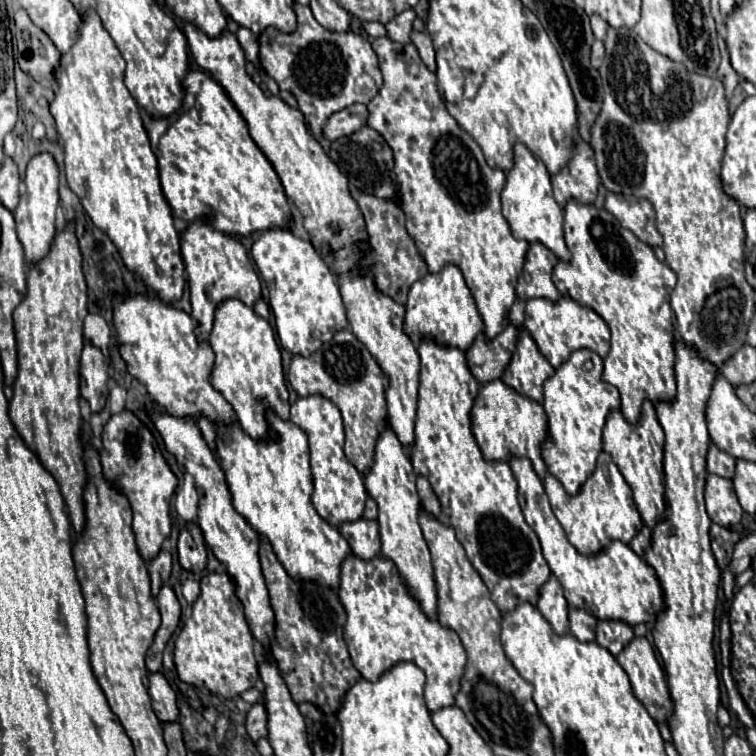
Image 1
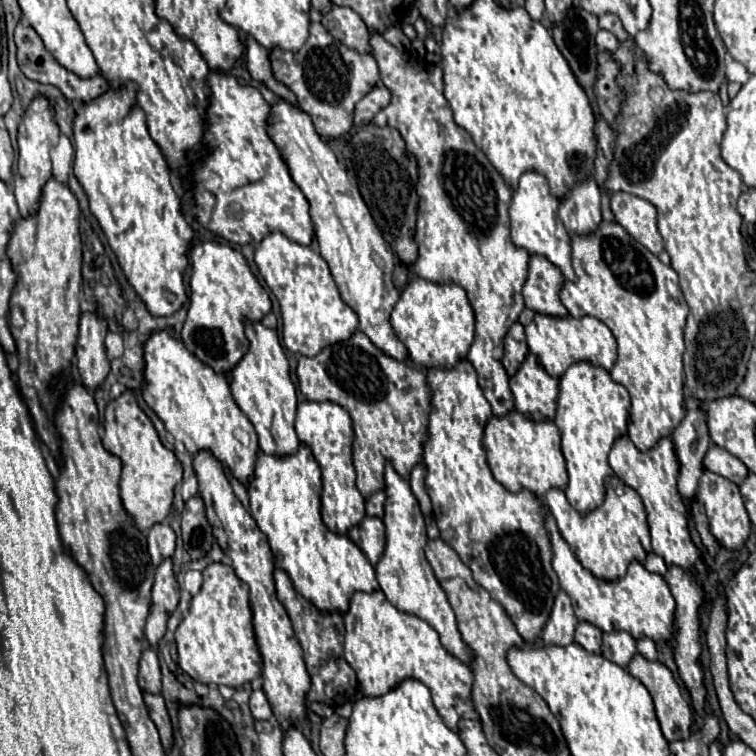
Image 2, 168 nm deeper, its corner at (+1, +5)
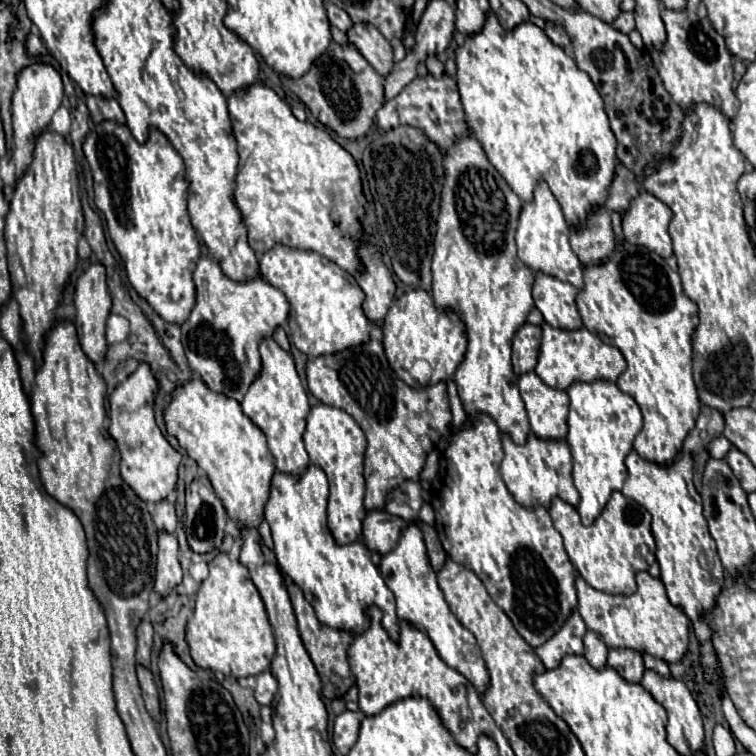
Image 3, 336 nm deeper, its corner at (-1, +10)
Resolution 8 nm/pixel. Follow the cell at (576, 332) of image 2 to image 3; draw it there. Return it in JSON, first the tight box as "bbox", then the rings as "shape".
{"bbox":[535,322,627,390],"shape":[[[541,322],[541,346],[539,346],[535,372],[547,386],[567,390],[575,380],[589,382],[589,380],[605,378],[615,382],[619,374],[625,370],[625,366],[627,364],[619,348],[611,344],[603,344],[595,332],[589,332],[587,328],[563,330],[563,328],[553,328],[547,322]]]}

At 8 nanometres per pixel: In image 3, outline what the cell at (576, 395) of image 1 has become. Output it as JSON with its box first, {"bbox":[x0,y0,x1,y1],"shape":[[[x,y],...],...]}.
{"bbox":[567,380,643,526],"shape":[[[593,380],[593,382],[573,382],[567,388],[569,394],[569,418],[567,418],[567,444],[571,448],[571,456],[573,456],[573,480],[575,486],[579,490],[579,504],[577,504],[577,512],[579,516],[583,516],[583,524],[589,526],[593,524],[593,520],[601,514],[603,506],[607,504],[609,496],[613,490],[621,490],[625,476],[627,476],[627,468],[623,464],[625,456],[633,450],[633,440],[639,434],[641,426],[643,426],[643,418],[641,418],[641,410],[637,406],[637,402],[633,400],[633,396],[621,392],[617,388],[615,382],[609,380]]]}

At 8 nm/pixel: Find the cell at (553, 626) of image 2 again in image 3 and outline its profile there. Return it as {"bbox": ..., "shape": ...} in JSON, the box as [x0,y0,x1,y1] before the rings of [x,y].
{"bbox":[535,610,587,668],"shape":[[[577,610],[571,612],[569,620],[539,648],[535,648],[537,656],[545,664],[545,668],[555,668],[565,654],[583,654],[583,634],[587,626]]]}

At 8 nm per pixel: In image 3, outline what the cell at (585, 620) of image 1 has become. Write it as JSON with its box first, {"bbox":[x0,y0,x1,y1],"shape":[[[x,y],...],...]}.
{"bbox":[583,630,607,668],"shape":[[[587,630],[585,638],[583,638],[583,644],[585,644],[585,658],[587,662],[593,666],[593,668],[603,668],[607,664],[607,644],[605,640],[593,632],[593,630]]]}

